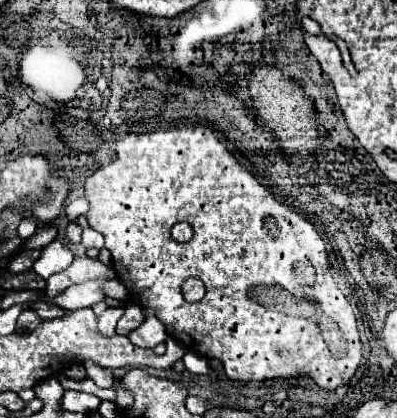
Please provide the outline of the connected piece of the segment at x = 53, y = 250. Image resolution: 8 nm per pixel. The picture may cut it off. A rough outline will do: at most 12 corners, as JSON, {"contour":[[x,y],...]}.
{"contour":[[61,240],[41,250],[33,272],[49,278],[73,262]]}

